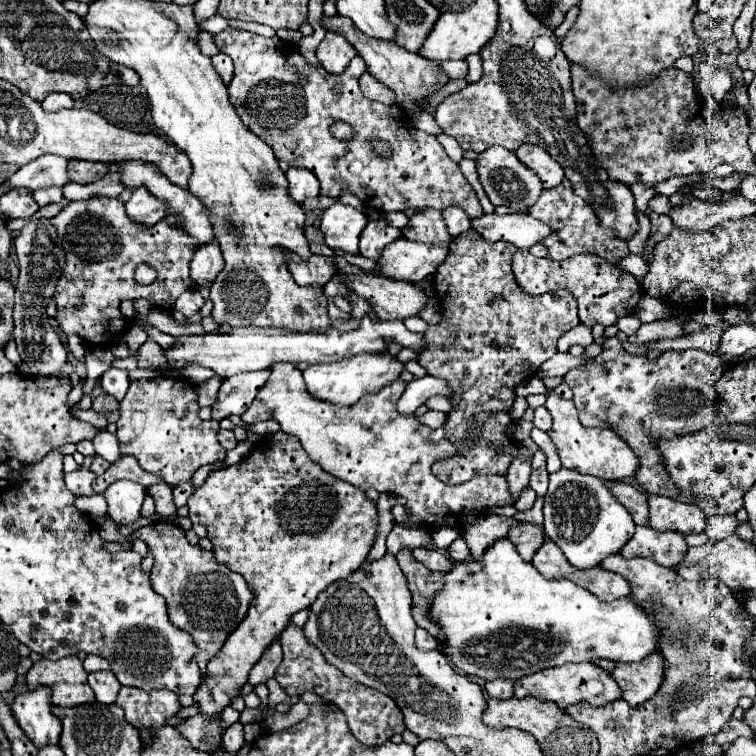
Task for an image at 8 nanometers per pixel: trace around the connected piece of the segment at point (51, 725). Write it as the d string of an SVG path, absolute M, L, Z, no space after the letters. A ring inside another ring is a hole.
M37 687L33 691L19 693L13 701L13 715L25 735L35 747L47 743L59 743L61 721L51 713L51 689Z

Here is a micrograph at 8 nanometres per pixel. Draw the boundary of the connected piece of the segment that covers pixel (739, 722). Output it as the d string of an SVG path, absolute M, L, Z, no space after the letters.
M731 719L719 733L707 737L707 741L713 741L713 743L719 743L721 747L727 747L727 745L731 745L731 741L735 741L739 737L753 739L755 733L751 733L749 725L745 725L743 719Z

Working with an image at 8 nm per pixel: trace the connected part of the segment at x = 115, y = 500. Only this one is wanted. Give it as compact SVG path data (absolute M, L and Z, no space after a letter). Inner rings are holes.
M115 481L103 493L109 505L109 517L117 525L131 525L141 517L145 489L135 481Z

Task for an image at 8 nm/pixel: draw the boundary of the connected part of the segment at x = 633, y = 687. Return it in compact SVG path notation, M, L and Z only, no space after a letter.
M653 653L645 657L641 663L619 663L607 659L595 659L599 667L609 671L623 691L623 699L633 707L649 701L661 687L665 679L663 655Z

